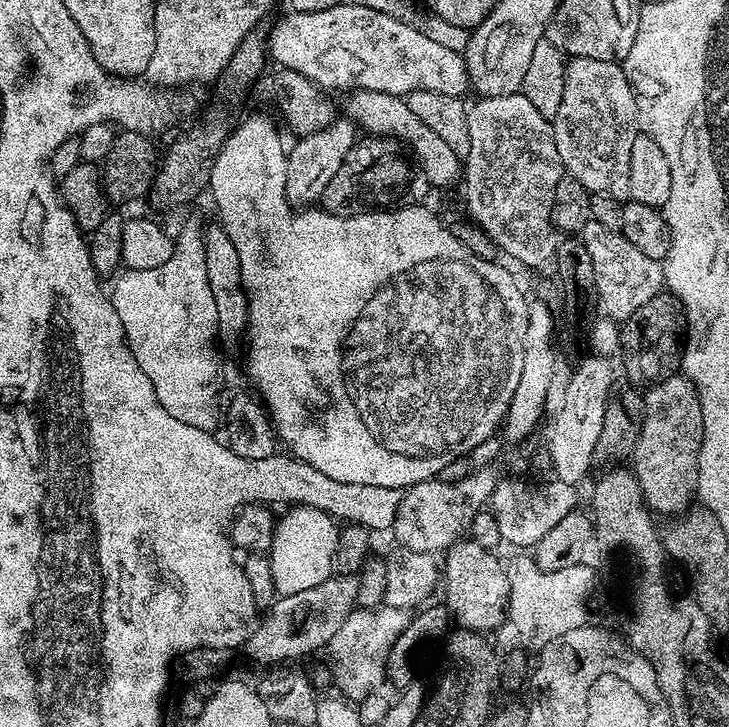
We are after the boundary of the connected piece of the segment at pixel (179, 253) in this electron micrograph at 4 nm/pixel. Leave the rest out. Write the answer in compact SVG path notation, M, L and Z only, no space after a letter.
M188 224L180 233L175 233L173 253L162 266L148 270L127 269L115 280L116 285L110 288L112 305L118 310L130 350L138 366L142 366L142 374L150 378L158 402L166 406L166 414L178 418L178 422L186 426L215 429L215 424L219 425L222 420L220 356L216 353L218 306L214 306L214 294L210 294L210 280L206 278L206 250L201 225Z

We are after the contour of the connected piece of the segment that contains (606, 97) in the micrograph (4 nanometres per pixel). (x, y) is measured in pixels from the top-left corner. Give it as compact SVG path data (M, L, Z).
M573 56L564 65L564 89L558 114L551 117L554 142L558 146L560 163L569 176L578 178L593 197L607 196L623 201L630 186L630 149L638 135L636 119L636 93L630 86L627 71L617 61L602 62L598 58Z

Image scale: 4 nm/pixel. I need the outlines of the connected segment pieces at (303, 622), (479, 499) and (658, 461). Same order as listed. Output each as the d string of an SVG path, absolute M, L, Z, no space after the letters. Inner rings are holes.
M336 574L313 589L277 597L270 610L257 621L242 645L242 652L264 666L283 663L288 657L306 656L318 649L325 649L328 642L339 635L346 618L356 607L357 580L350 574Z
M492 466L475 469L462 478L462 482L442 482L433 478L413 484L401 495L398 514L390 529L391 535L396 535L395 543L419 552L443 553L471 529L474 514L489 507L498 479L495 470Z
M671 376L645 391L642 430L630 462L644 503L653 513L677 516L693 503L704 434L701 400L687 376Z

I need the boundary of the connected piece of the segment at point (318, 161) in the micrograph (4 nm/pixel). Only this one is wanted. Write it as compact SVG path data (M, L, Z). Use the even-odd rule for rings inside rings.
M338 116L324 128L304 137L299 137L296 144L287 151L286 164L286 198L294 208L315 205L325 192L330 180L337 174L345 161L346 154L358 139L357 125L346 116ZM357 132L357 133L356 133Z

